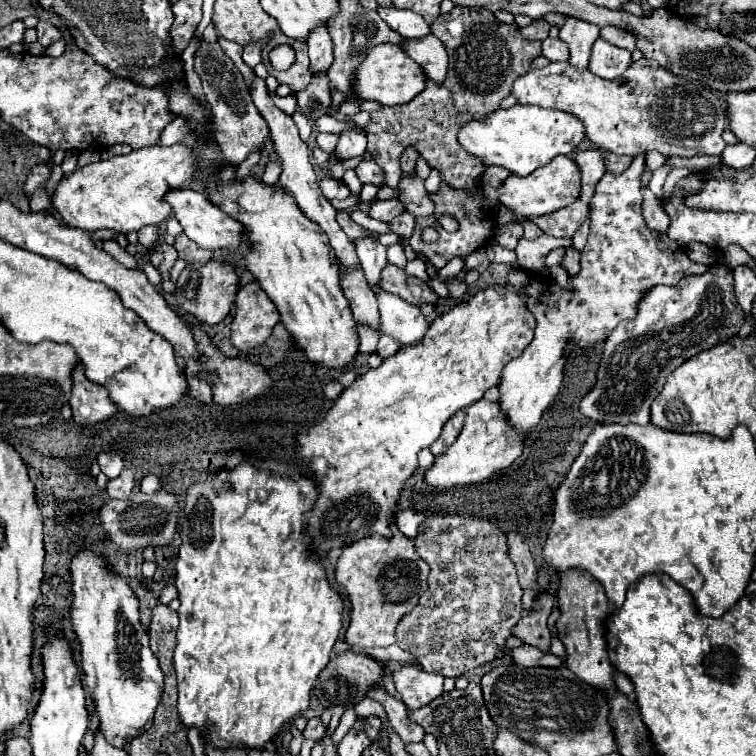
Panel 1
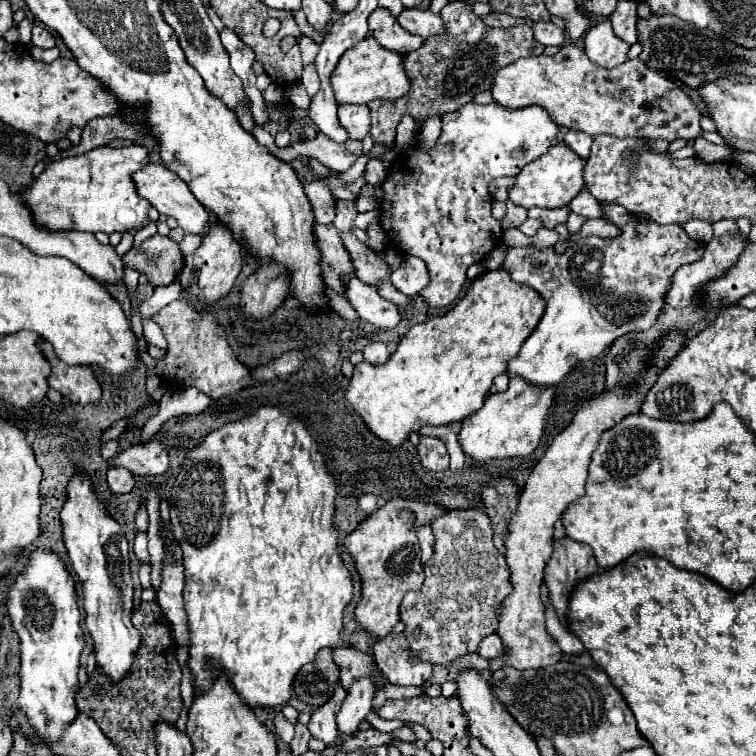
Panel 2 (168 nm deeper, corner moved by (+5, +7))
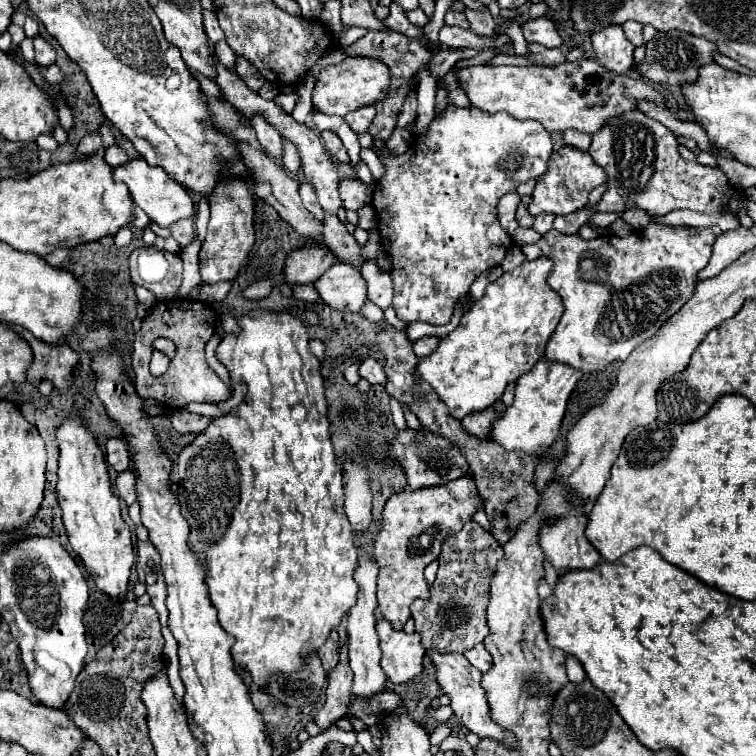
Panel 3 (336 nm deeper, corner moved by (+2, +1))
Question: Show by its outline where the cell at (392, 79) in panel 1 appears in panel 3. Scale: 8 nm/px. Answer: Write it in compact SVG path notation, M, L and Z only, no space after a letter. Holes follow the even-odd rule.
M346 57L340 65L326 67L320 71L312 91L312 103L314 103L314 109L322 113L346 115L360 107L376 105L378 99L384 99L384 95L388 95L388 83L390 83L390 71L378 59Z

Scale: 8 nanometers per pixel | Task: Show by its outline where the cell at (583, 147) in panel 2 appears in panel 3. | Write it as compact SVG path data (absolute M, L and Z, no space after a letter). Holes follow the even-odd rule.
M564 131L564 143L570 147L576 147L580 151L588 151L590 147L590 135L580 131Z

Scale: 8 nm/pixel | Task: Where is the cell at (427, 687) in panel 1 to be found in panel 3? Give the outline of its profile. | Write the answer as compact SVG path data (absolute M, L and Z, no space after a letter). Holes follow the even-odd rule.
M384 619L376 623L376 631L382 649L380 667L386 677L394 685L416 679L424 671L422 661L426 657L426 649L420 645L420 635L406 635L404 631L394 631L392 625Z

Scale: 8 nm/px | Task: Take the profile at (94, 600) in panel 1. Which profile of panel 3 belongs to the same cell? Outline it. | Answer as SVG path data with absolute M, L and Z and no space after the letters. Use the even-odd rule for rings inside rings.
M68 417L56 435L60 443L56 493L68 541L82 559L86 571L96 575L94 583L104 595L108 595L112 603L112 611L108 611L108 615L114 617L114 607L120 607L128 593L128 579L134 563L132 533L120 517L120 501L112 493L104 455L94 435L80 423L78 417Z

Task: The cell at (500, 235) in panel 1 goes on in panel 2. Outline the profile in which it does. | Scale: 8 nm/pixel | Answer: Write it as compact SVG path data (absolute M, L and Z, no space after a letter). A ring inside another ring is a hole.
M507 199L507 215L501 221L503 229L507 231L511 227L519 227L523 221L525 221L525 209L523 207L517 207L511 199Z

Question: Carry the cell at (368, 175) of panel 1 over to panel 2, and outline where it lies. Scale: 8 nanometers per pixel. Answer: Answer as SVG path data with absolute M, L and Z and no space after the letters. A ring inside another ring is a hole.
M253 127L251 135L261 143L265 145L275 157L283 159L283 161L293 161L297 159L299 155L303 157L313 157L317 161L321 161L327 169L335 171L335 173L341 173L341 171L347 171L353 161L357 159L355 155L351 155L343 143L335 143L331 141L329 137L325 137L323 133L317 133L317 137L313 141L299 141L299 143L291 143L283 149L279 149L273 141L273 135L269 131L265 131L263 127Z

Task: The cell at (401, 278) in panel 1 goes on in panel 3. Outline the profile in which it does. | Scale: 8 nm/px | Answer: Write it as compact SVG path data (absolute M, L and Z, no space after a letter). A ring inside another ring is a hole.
M336 215L324 217L324 243L330 251L336 251L336 257L348 265L360 267L364 263L362 257L362 245L346 231L346 227L340 223Z

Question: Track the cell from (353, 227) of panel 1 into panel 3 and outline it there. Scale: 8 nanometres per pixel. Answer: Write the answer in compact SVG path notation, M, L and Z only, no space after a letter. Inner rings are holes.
M302 183L302 185L300 185L300 197L302 197L304 207L306 207L318 221L322 221L322 219L324 219L324 209L320 207L320 203L318 203L318 199L316 199L316 191L312 191L312 185L310 185L310 183Z

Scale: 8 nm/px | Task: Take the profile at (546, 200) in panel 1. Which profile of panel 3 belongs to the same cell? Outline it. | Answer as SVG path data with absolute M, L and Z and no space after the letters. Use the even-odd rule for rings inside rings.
M562 147L550 155L546 173L540 175L540 179L536 181L528 211L534 217L540 213L568 215L572 211L582 209L588 203L588 193L602 183L606 183L606 173L594 163L594 159L588 153L576 151L574 147Z

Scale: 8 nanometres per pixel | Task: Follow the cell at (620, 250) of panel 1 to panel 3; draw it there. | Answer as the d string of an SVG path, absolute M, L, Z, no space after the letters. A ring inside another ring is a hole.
M648 225L646 229L632 231L628 237L596 237L584 241L578 235L562 235L550 229L532 245L522 245L526 259L548 257L552 259L552 271L548 273L548 287L554 289L564 303L564 315L546 345L546 359L576 367L582 373L602 371L612 361L624 361L646 339L656 333L694 293L696 273L706 267L712 255L712 243L716 235L710 229L696 229L694 233Z

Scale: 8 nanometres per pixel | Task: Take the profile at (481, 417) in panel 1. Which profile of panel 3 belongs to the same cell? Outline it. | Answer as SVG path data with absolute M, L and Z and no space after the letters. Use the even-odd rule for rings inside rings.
M540 359L532 371L520 375L520 379L516 381L514 403L494 419L488 433L490 439L500 447L506 447L508 451L526 451L528 455L534 457L544 455L544 451L552 445L552 441L560 431L560 423L566 411L566 401L574 385L578 383L580 375L582 375L580 371L568 365Z

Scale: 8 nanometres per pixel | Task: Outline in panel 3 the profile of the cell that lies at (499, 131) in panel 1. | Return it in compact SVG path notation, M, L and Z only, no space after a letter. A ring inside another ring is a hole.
M450 105L444 117L434 119L430 131L416 137L404 155L382 159L386 173L374 187L372 207L378 213L382 245L392 259L392 305L398 319L406 323L424 321L430 325L444 325L450 321L456 299L466 295L470 283L482 271L500 265L512 245L512 237L496 219L496 203L520 183L542 175L550 153L552 137L544 131L542 123L516 121L506 113L488 115L476 107L460 109Z

